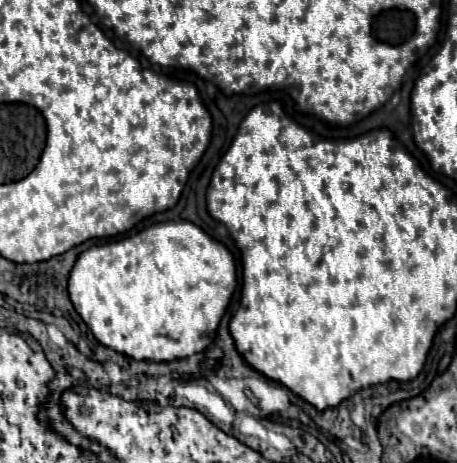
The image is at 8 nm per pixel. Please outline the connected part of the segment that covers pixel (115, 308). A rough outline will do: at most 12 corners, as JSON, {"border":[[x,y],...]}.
{"border":[[190,221],[90,247],[70,301],[136,361],[202,353],[236,289]]}

